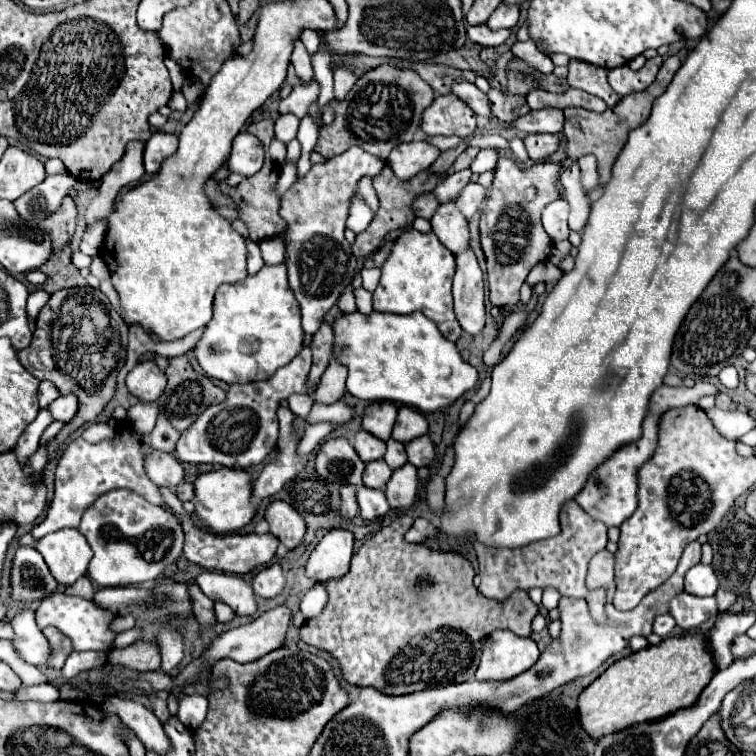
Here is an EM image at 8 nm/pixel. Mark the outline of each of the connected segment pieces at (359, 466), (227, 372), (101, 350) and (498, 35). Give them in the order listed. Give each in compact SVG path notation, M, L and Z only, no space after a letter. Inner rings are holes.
M327 439L315 459L317 473L327 479L329 483L337 485L363 485L361 475L365 469L365 463L353 449L353 445L347 439Z
M285 263L263 265L259 273L247 275L241 283L221 285L213 301L213 319L205 327L193 355L201 369L229 385L271 379L303 347L301 307L289 291Z
M93 287L61 289L51 295L47 305L39 311L37 329L27 349L17 351L21 365L39 381L51 381L61 395L77 395L79 411L63 427L63 431L47 443L47 455L53 459L59 453L61 443L75 433L81 425L95 421L115 393L115 379L125 365L127 357L127 333L129 325L111 307L109 299ZM77 331L93 331L93 349L79 345L75 339Z
M465 23L465 29L467 29L467 37L473 41L473 43L479 43L483 47L497 47L501 45L511 33L513 29L501 29L501 31L491 31L487 25L477 25L477 27L471 27Z

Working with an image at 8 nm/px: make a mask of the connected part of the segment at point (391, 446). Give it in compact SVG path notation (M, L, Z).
M389 439L387 441L387 453L385 453L385 463L391 467L391 469L397 469L401 465L407 463L407 455L405 455L405 445L395 441L395 439Z

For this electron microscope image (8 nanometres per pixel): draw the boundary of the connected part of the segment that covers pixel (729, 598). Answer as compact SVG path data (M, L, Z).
M719 588L715 594L715 598L717 600L718 610L726 611L735 603L737 594L729 590Z

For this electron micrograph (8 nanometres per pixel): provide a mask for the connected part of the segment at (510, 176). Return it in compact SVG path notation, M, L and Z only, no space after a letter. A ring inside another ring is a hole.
M503 157L495 167L495 181L481 209L481 247L487 257L489 299L497 307L513 307L531 267L545 261L551 253L551 237L541 225L541 211L547 203L525 203L525 189L537 187L537 201L541 197L551 203L559 197L557 175L559 165L555 163L535 163L521 169L513 159Z

